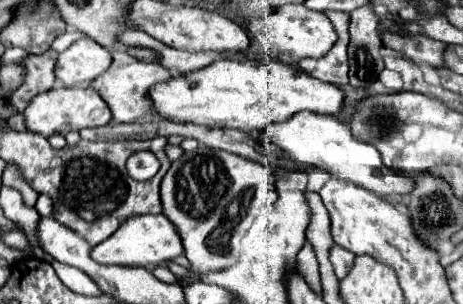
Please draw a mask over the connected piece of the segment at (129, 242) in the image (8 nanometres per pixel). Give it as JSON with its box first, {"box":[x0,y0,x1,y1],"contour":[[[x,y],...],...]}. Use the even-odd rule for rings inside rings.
{"box":[92,214,184,266],"contour":[[[164,214],[150,216],[134,216],[128,218],[108,240],[92,248],[92,258],[100,264],[120,264],[120,266],[150,266],[164,264],[166,260],[174,260],[184,254],[182,240],[174,230],[174,224]]]}

